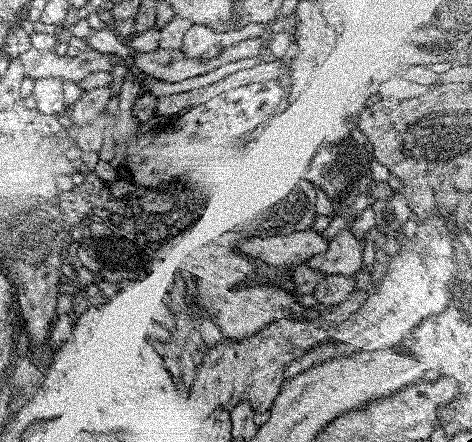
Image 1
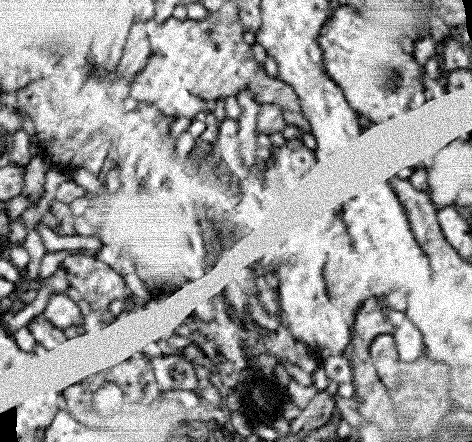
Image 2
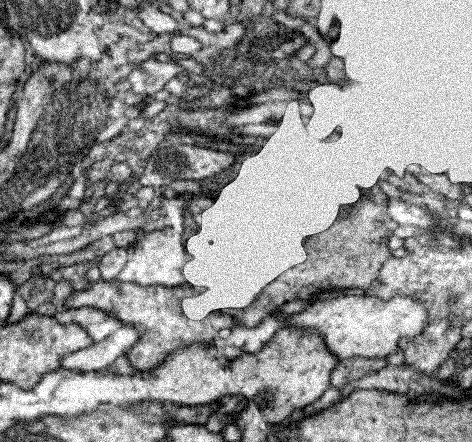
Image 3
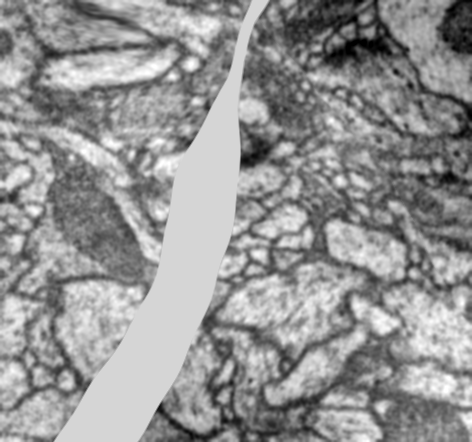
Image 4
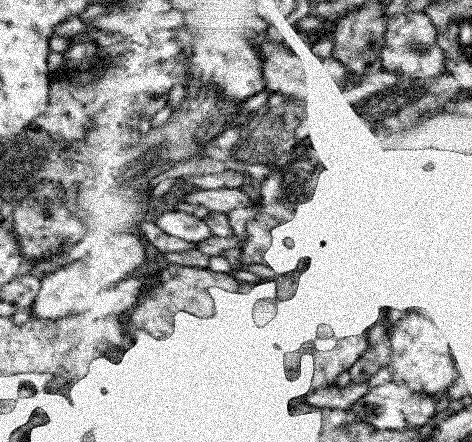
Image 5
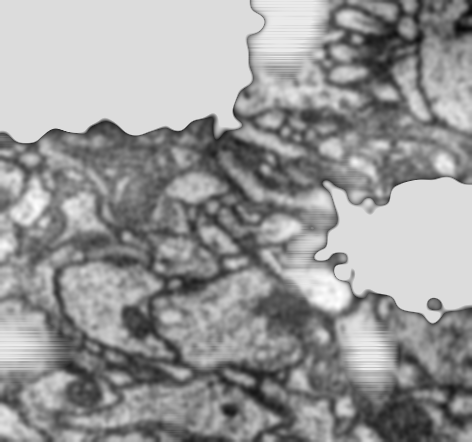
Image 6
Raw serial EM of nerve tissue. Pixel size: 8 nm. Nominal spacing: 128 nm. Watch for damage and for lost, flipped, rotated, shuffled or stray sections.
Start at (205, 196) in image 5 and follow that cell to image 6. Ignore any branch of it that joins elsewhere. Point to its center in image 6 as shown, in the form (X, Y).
(197, 187)

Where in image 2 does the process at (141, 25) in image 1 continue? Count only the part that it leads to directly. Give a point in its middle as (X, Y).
(60, 209)

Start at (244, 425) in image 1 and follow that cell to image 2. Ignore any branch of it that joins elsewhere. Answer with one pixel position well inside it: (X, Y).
(371, 320)

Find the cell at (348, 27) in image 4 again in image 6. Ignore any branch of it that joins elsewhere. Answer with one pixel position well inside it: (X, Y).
(354, 20)

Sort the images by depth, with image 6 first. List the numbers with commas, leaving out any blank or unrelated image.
6, 5, 4, 3, 2, 1

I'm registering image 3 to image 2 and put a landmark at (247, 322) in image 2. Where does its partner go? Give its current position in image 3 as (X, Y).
(157, 161)

